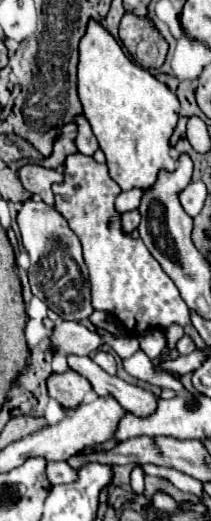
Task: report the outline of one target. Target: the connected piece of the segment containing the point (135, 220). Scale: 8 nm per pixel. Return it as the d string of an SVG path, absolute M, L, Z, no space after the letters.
M130 211L130 213L122 215L122 229L126 233L132 233L134 229L138 229L138 223L140 223L140 213L138 211Z

